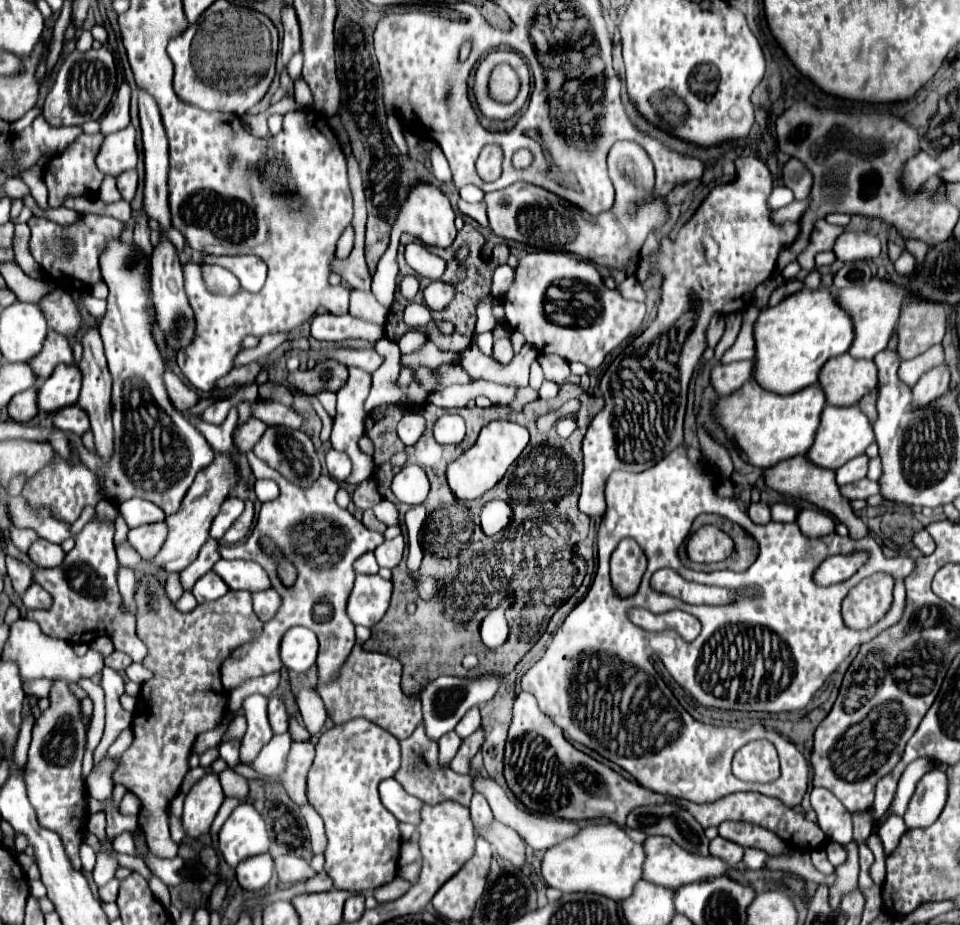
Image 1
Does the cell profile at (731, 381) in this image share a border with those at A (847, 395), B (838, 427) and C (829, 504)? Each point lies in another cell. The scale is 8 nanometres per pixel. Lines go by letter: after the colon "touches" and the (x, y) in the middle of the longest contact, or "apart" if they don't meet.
A: apart
B: apart
C: apart

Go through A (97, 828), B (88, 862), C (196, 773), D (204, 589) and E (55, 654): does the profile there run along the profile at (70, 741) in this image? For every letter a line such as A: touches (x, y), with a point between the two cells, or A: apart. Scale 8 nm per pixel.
A: touches (86, 823)
B: touches (79, 856)
C: apart
D: apart
E: touches (62, 678)

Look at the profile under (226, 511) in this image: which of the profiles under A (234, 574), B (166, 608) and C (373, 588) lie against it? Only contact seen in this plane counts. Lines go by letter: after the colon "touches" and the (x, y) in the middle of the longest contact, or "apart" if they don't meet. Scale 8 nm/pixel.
A: apart
B: apart
C: apart

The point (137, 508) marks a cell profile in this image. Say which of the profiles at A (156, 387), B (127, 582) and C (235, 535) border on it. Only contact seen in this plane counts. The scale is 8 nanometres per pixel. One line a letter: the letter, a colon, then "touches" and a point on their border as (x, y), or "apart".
A: touches (145, 499)
B: apart
C: apart

